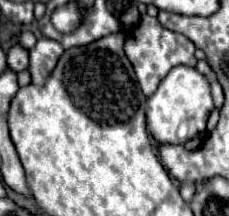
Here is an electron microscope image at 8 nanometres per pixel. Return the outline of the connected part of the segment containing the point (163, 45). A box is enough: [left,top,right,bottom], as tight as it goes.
[124,16,196,96]

